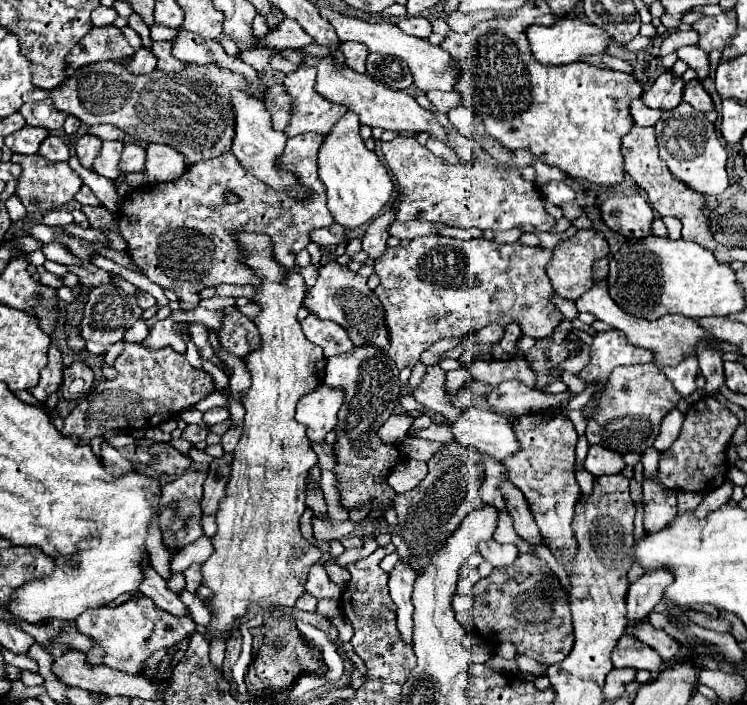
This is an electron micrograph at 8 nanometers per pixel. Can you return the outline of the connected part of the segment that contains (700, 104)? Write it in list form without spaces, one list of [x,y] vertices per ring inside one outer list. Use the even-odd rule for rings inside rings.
[[[690,80],[690,82],[686,82],[682,100],[688,102],[688,104],[692,104],[692,106],[696,106],[696,110],[700,110],[700,112],[710,112],[710,110],[714,110],[714,102],[712,102],[712,98],[708,96],[708,92],[702,88],[700,80]]]

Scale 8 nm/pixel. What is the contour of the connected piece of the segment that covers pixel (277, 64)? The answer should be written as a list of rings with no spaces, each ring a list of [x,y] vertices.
[[[274,53],[274,55],[272,56],[270,60],[270,66],[275,70],[285,73],[286,75],[291,74],[298,68],[298,65],[293,64],[277,53]]]

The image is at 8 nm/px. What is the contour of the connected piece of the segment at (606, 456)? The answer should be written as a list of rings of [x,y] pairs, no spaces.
[[[590,446],[584,468],[592,474],[592,476],[602,476],[602,474],[618,474],[624,468],[624,460],[620,454],[616,454],[614,450],[602,448],[602,446]]]

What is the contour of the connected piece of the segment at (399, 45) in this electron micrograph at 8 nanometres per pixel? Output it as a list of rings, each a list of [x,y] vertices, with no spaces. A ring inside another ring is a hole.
[[[318,8],[320,16],[326,18],[336,30],[340,40],[356,40],[368,46],[370,52],[378,52],[378,54],[390,54],[390,56],[398,56],[402,58],[412,74],[414,74],[414,84],[428,92],[428,90],[442,90],[442,92],[450,92],[454,88],[456,82],[456,72],[452,70],[452,58],[448,52],[444,52],[440,46],[432,46],[428,40],[416,38],[416,36],[408,36],[404,34],[396,24],[372,24],[364,18],[356,18],[356,16],[348,16],[348,14],[340,14],[334,12],[330,8]]]

